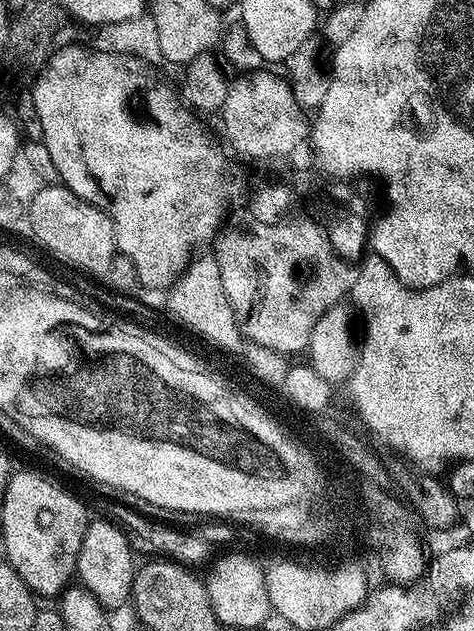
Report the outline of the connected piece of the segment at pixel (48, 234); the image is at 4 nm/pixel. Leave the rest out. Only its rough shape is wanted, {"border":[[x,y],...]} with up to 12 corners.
{"border":[[68,187],[29,204],[31,231],[55,259],[106,277],[115,226]]}

